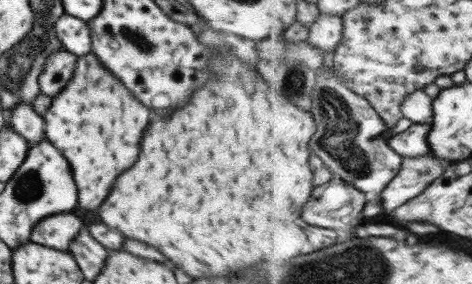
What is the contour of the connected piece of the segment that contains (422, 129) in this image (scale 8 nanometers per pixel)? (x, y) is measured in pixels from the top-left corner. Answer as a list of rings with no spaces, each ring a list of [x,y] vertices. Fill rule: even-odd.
[[[414,123],[407,131],[392,135],[389,140],[390,146],[402,154],[404,158],[422,158],[432,152],[430,146],[430,133],[432,133],[433,123]]]

